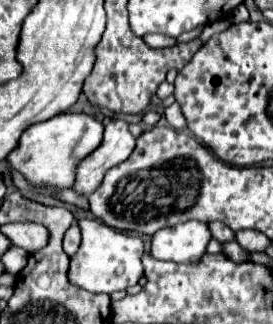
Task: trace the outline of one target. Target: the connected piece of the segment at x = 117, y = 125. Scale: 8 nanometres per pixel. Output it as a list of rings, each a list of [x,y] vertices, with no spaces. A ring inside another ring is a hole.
[[[117,118],[109,126],[105,126],[105,138],[101,146],[91,152],[77,166],[75,192],[89,196],[101,184],[105,172],[121,162],[125,162],[135,148],[135,136],[129,130],[129,122],[125,118]]]

